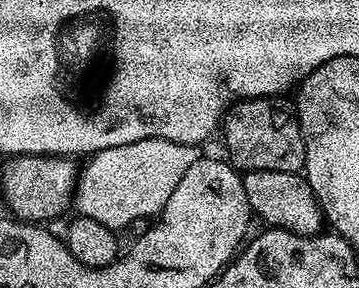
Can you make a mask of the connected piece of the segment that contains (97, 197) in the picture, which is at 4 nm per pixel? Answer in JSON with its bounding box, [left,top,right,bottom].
[73,138,197,232]

